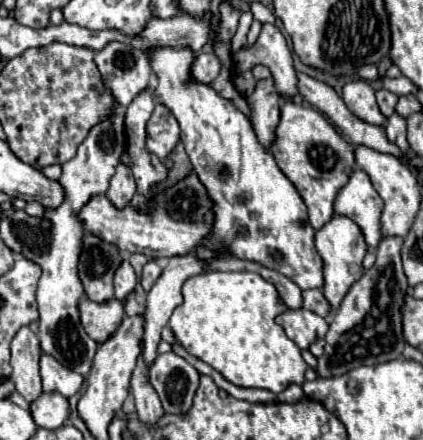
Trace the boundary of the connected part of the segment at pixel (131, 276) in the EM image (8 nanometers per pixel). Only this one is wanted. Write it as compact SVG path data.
M125 260L121 264L121 268L117 270L117 274L115 274L115 298L121 300L121 302L125 302L127 296L135 290L135 284L137 284L135 272L133 272L131 264Z

